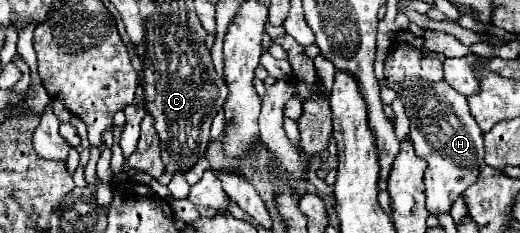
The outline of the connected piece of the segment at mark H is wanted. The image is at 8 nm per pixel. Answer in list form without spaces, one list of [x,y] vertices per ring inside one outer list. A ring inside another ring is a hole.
[[[412,80],[408,88],[398,88],[398,92],[406,104],[416,154],[428,162],[428,172],[424,174],[426,208],[432,216],[450,214],[452,204],[476,180],[478,168],[484,162],[482,130],[472,118],[466,98],[446,82],[428,84],[426,80]]]

